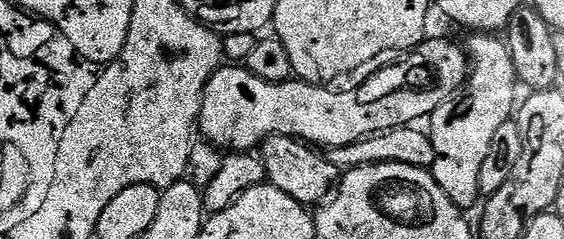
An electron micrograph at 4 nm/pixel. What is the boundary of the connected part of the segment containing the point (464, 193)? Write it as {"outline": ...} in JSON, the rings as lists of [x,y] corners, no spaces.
{"outline":[[[472,33],[468,37],[466,51],[470,56],[471,74],[467,84],[458,97],[438,104],[430,116],[430,134],[436,154],[430,170],[442,193],[461,209],[481,202],[478,176],[490,153],[490,141],[494,141],[494,133],[498,133],[499,127],[513,118],[518,103],[518,80],[507,42],[492,33]]]}

